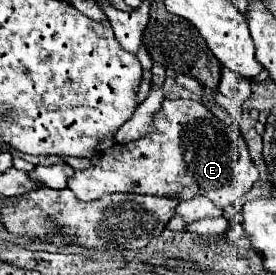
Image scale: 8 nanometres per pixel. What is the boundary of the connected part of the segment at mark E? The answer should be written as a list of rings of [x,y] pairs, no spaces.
[[[165,100],[161,112],[155,114],[155,128],[151,134],[135,142],[117,144],[93,166],[75,170],[67,186],[85,202],[115,192],[153,196],[181,194],[181,200],[203,194],[215,202],[217,208],[225,208],[239,200],[257,178],[259,172],[249,156],[247,142],[237,130],[229,128],[197,100]]]

